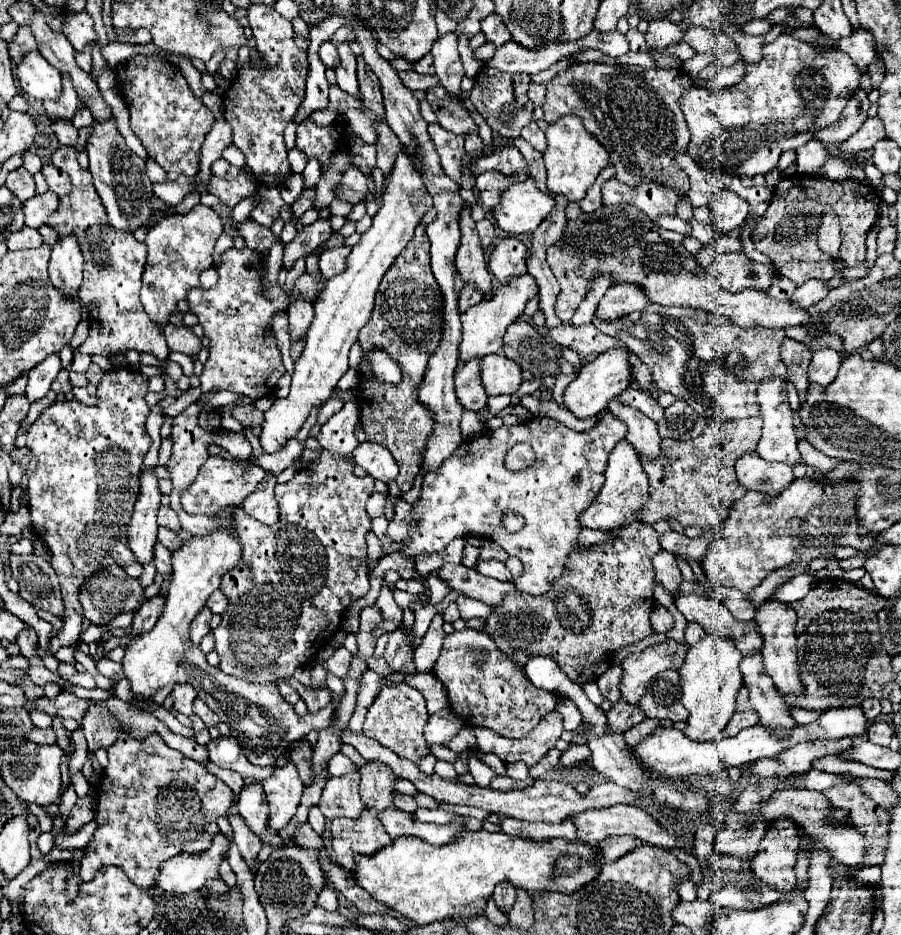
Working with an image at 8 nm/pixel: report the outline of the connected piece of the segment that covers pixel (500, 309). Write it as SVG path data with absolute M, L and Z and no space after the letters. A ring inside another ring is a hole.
M527 273L517 279L511 279L509 285L501 285L501 289L489 297L487 301L481 301L473 305L467 313L461 315L463 323L463 335L459 343L459 361L469 363L475 357L485 357L489 353L499 353L503 347L503 333L505 329L523 313L525 303L537 293L537 281Z

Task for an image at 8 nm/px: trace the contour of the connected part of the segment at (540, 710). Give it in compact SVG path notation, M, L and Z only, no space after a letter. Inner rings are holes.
M463 629L447 635L433 673L445 685L449 705L467 727L487 727L509 739L527 737L541 717L551 713L557 705L557 697L533 687L527 677L505 655L501 655L501 651L497 651L497 645L485 635L485 631Z

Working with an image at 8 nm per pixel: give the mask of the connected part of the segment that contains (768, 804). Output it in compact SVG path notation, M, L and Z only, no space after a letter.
M783 789L783 791L773 791L763 803L761 803L761 815L769 819L779 819L779 817L791 817L797 821L799 827L803 827L805 833L809 833L821 847L825 847L831 857L837 863L843 863L847 867L855 867L859 859L863 859L863 847L865 847L865 837L851 825L841 825L833 827L825 821L825 817L831 813L831 803L827 797L823 797L821 791L809 791L809 789Z

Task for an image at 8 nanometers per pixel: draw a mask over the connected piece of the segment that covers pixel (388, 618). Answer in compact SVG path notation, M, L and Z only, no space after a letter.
M387 581L381 583L381 593L379 593L377 601L375 601L375 607L381 613L381 623L373 629L373 635L375 637L381 637L385 633L391 633L391 631L395 631L395 629L399 629L403 625L403 611L395 603L393 593L391 593Z

